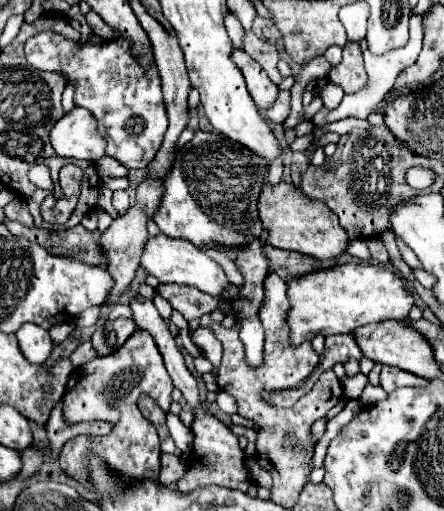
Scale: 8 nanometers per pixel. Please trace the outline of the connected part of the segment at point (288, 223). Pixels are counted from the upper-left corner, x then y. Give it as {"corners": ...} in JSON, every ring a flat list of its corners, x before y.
{"corners":[[265,182,261,196,257,200,257,210,261,216,261,224,267,230,265,242,275,248,309,254,319,260,337,258,347,248,349,238,341,228,337,216,329,208,325,208,325,204,309,200,301,190,297,190,289,182,279,182,279,184]]}

